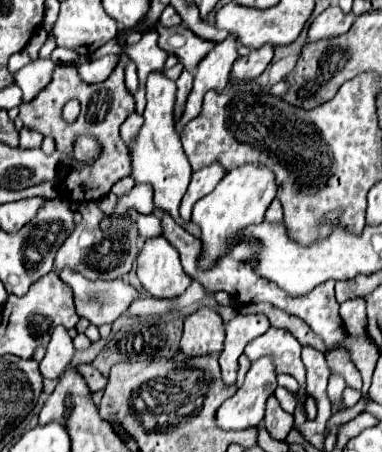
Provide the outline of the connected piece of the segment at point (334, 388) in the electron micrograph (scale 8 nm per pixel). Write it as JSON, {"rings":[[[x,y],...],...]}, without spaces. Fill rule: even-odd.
{"rings":[[[332,375],[332,377],[330,377],[330,381],[328,381],[328,389],[326,389],[326,393],[328,393],[330,401],[332,401],[334,411],[338,411],[338,405],[342,405],[342,403],[340,403],[340,399],[342,399],[344,389],[346,389],[344,379],[342,379],[340,375]]]}

